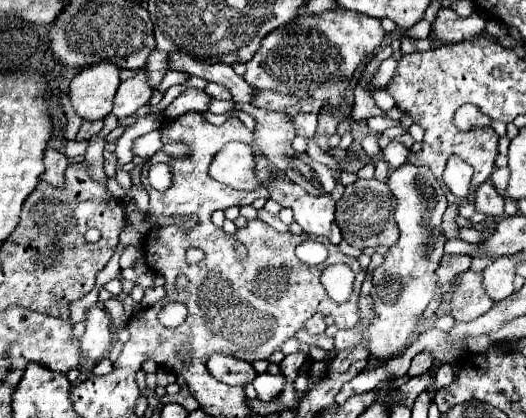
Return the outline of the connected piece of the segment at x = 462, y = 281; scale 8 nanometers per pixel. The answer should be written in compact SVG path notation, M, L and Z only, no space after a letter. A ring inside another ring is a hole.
M463 272L457 278L455 292L451 296L451 314L457 322L469 322L491 308L491 298L483 288L483 276L479 272Z

